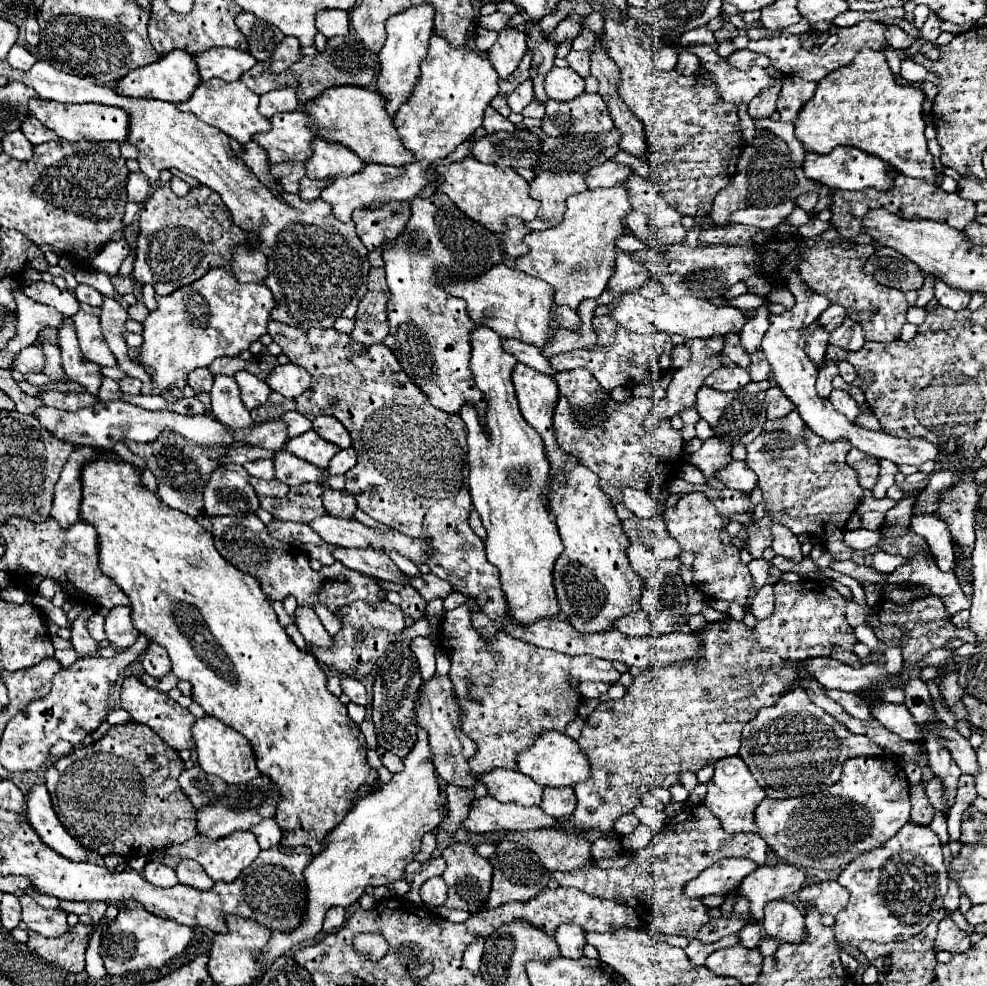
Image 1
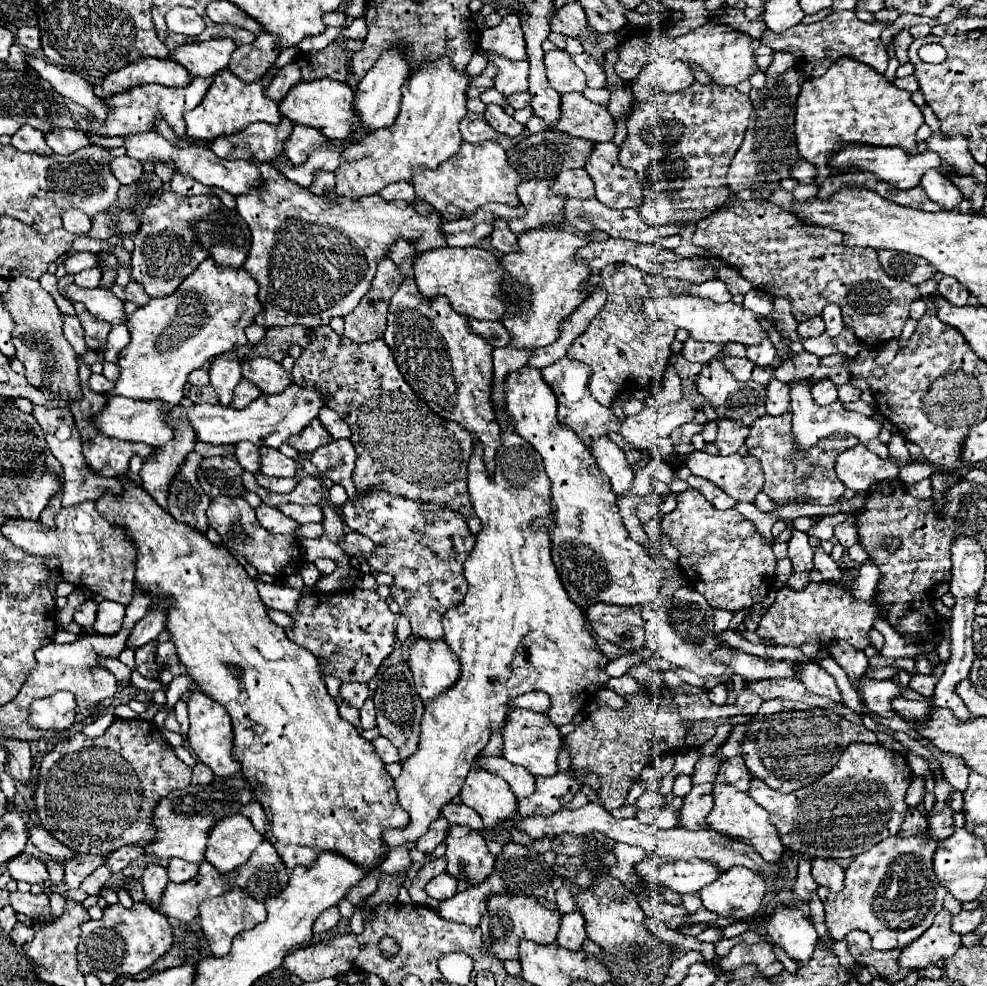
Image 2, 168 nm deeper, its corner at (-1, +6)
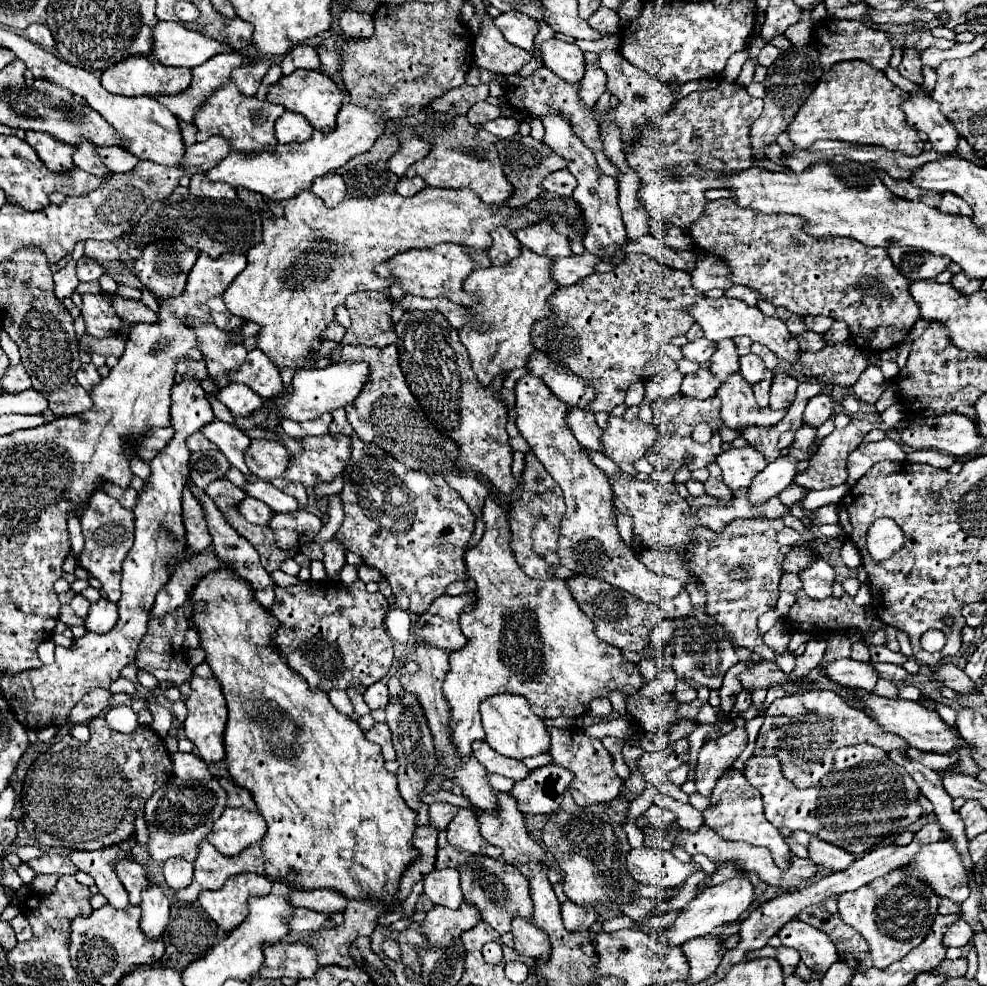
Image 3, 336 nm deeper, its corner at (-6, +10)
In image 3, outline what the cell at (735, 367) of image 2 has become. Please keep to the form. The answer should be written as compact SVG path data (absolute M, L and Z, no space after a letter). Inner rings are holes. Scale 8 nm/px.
M748 353L748 355L740 357L740 373L744 375L744 379L746 379L750 385L762 381L762 379L764 379L764 371L766 371L764 361L762 361L758 355Z

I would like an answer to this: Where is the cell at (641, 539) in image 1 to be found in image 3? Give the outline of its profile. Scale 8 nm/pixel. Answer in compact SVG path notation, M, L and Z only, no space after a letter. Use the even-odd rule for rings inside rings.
M698 609L694 613L696 615L690 615L686 619L672 621L672 625L676 629L676 643L674 643L676 653L672 657L672 667L678 677L692 679L702 687L708 687L710 691L720 689L726 671L732 665L736 665L740 659L734 651L734 645L720 631L720 627L716 627L716 623L712 623L712 619L708 619L708 615L704 615L704 609Z

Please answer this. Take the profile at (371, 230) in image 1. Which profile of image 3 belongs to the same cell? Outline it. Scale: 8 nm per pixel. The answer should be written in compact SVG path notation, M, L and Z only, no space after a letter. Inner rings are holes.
M402 177L400 183L396 185L396 193L404 195L404 197L412 197L412 195L416 195L418 191L422 191L424 187L426 187L426 183L424 183L424 179L420 179L420 177L412 177L412 179Z

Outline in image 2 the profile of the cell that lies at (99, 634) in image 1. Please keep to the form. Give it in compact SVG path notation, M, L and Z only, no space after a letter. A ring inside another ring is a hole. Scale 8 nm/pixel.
M85 601L85 603L75 611L73 621L79 623L81 627L85 627L85 629L93 629L95 617L97 617L97 603L95 603L95 601Z

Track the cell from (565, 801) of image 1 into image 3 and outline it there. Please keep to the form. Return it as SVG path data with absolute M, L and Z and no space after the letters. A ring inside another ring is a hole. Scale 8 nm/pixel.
M544 765L516 781L508 793L516 799L522 813L554 813L560 807L562 795L570 781L572 773L568 769Z

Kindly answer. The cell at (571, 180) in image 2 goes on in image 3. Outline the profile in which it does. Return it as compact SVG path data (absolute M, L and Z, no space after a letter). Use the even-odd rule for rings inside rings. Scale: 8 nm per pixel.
M568 169L554 171L542 181L542 189L558 193L558 195L572 195L572 191L576 189L576 177L572 177Z

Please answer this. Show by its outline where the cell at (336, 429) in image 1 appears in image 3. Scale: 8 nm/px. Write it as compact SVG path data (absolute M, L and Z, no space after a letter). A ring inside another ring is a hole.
M336 409L334 413L334 421L330 423L330 427L328 427L328 433L330 435L350 435L352 433L352 427L350 427L350 423L348 423L348 419L346 419L346 411L344 409Z

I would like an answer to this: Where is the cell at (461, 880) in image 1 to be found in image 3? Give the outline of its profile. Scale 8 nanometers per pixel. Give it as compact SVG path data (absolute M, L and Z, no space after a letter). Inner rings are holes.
M460 809L458 815L446 827L446 831L448 831L450 845L468 849L472 853L482 853L488 857L500 857L500 849L482 839L476 811L472 811L472 809Z

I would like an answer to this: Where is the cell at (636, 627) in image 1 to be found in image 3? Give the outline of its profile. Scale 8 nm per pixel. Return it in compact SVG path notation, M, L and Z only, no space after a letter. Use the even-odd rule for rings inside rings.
M578 575L566 581L566 585L572 597L576 599L576 603L580 605L580 609L586 613L586 617L592 619L596 635L604 639L608 645L626 651L642 651L650 643L650 629L660 621L658 605L644 603L642 599L630 595L628 591L616 589L602 579L588 577L588 575Z

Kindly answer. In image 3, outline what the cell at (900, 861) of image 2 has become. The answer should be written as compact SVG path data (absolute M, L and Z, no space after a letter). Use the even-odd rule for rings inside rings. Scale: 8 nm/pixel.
M908 867L894 869L870 885L838 897L842 921L852 925L866 939L876 969L886 969L890 963L906 957L916 945L920 945L928 935L938 911L940 897L932 893L932 889L924 887L924 883L916 883L908 871Z

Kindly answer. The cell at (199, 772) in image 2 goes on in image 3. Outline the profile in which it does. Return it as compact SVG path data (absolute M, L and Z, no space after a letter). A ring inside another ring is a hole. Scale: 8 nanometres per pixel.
M172 753L174 775L180 779L210 779L210 771L206 763L194 753Z

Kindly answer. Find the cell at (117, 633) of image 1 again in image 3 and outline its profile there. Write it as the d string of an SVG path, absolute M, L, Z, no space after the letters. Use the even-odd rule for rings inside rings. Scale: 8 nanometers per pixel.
M100 599L90 607L84 619L84 627L86 631L92 631L92 633L108 633L116 625L116 615L118 615L116 603L108 599Z

